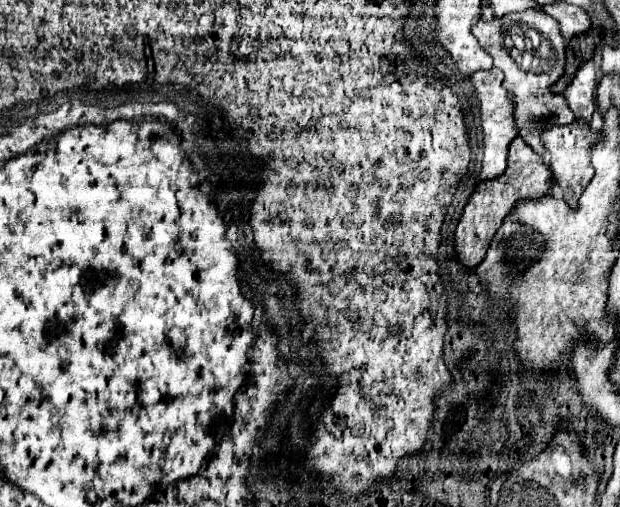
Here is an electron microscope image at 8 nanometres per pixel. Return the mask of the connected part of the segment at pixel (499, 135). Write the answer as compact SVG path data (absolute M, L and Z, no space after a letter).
M497 68L481 70L471 76L471 86L475 90L479 110L481 110L481 128L483 128L483 162L481 172L477 176L477 182L487 182L497 176L501 176L507 168L507 148L511 140L517 136L517 128L513 124L513 102L507 98L507 92L501 86L503 74L497 72Z

